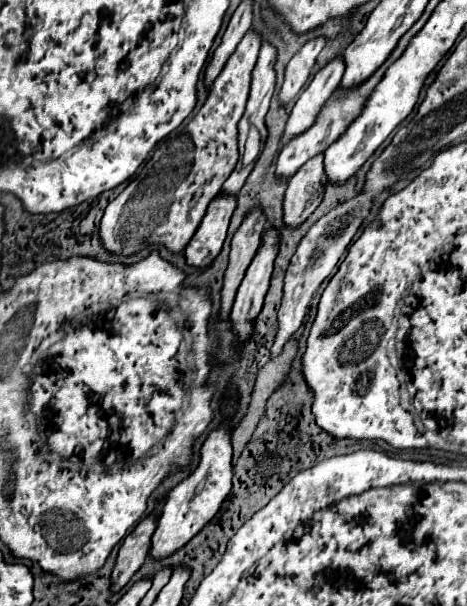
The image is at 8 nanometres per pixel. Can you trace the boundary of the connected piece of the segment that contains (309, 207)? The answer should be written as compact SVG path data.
M323 157L311 159L287 183L283 201L283 225L289 229L299 227L319 207L325 193L327 177L323 177Z

